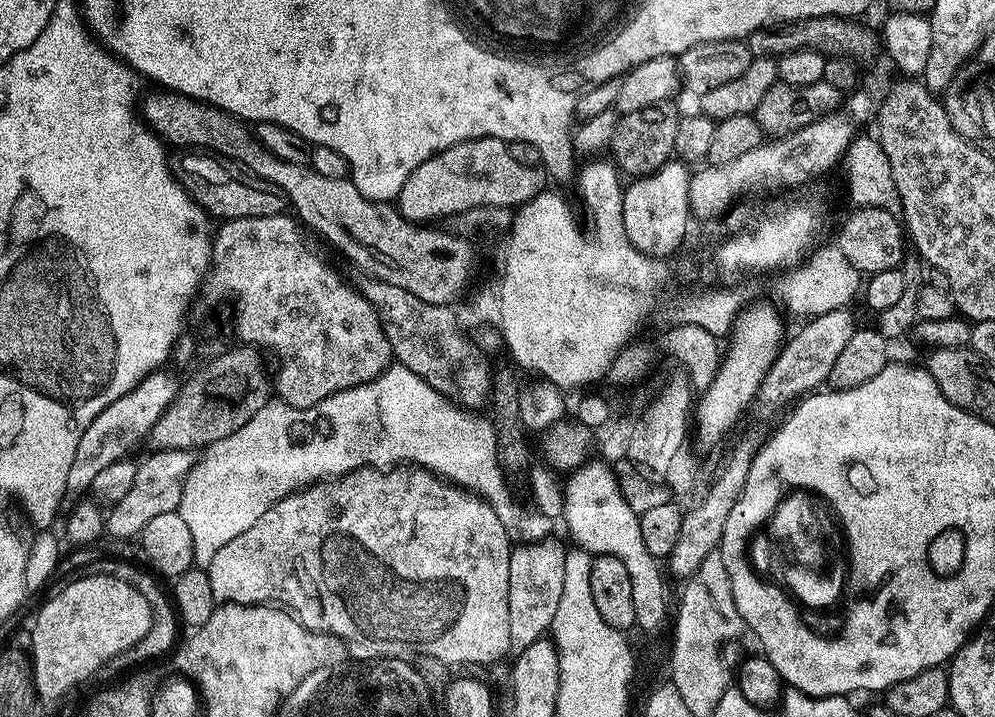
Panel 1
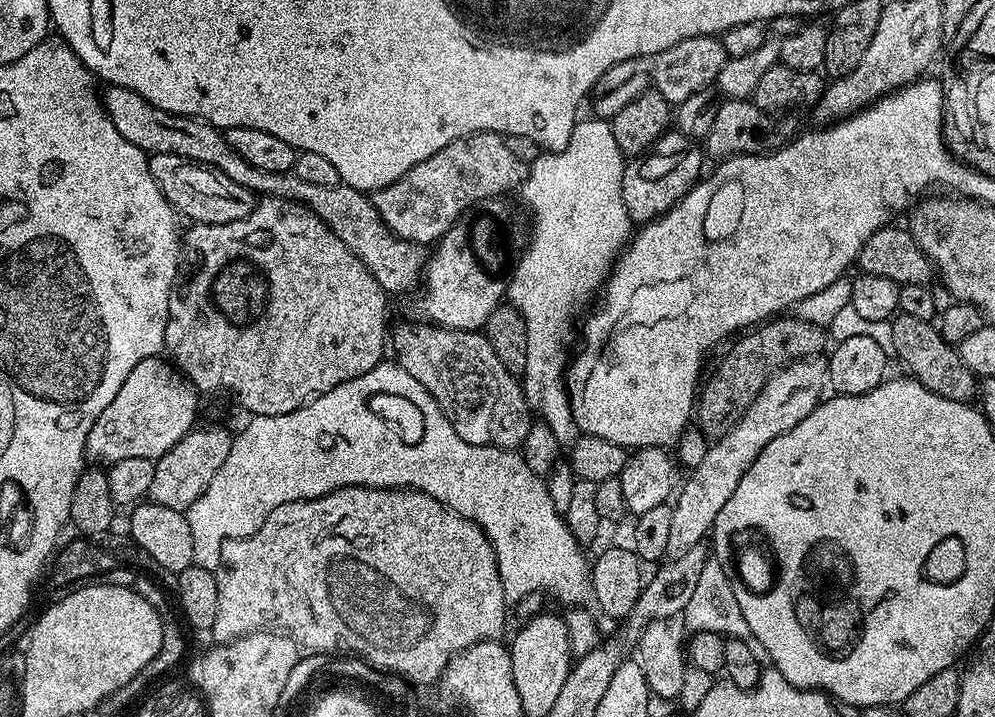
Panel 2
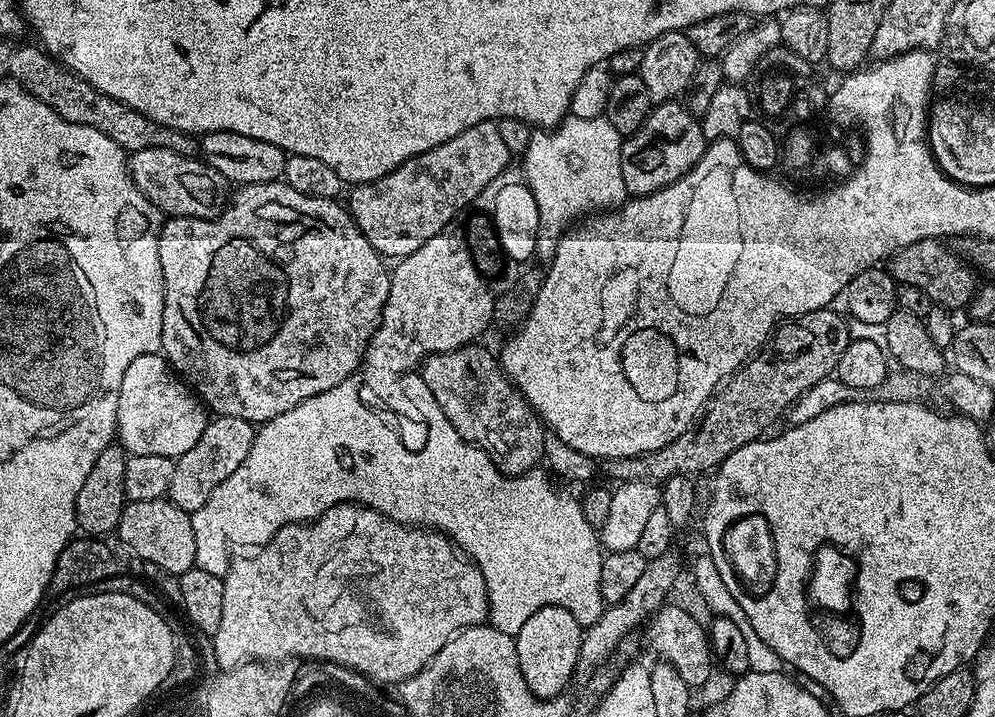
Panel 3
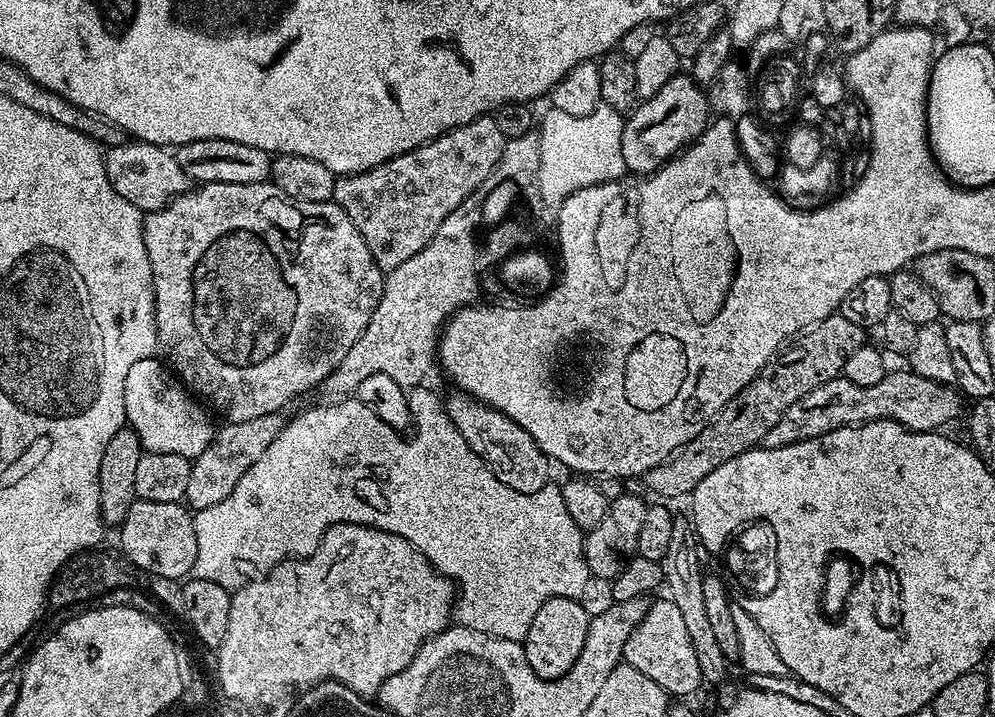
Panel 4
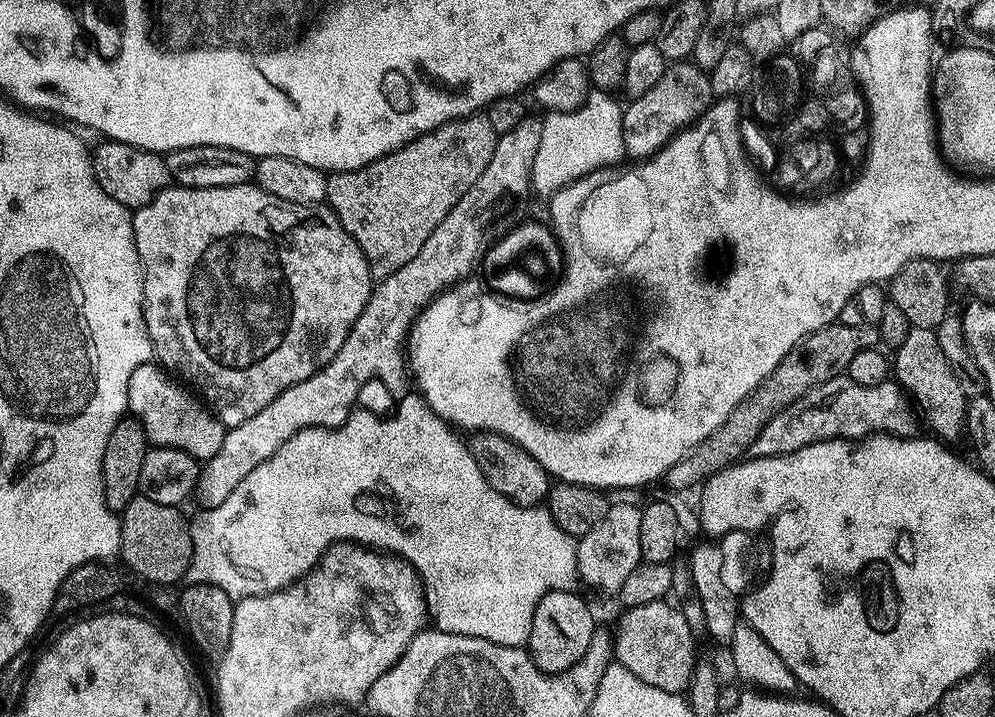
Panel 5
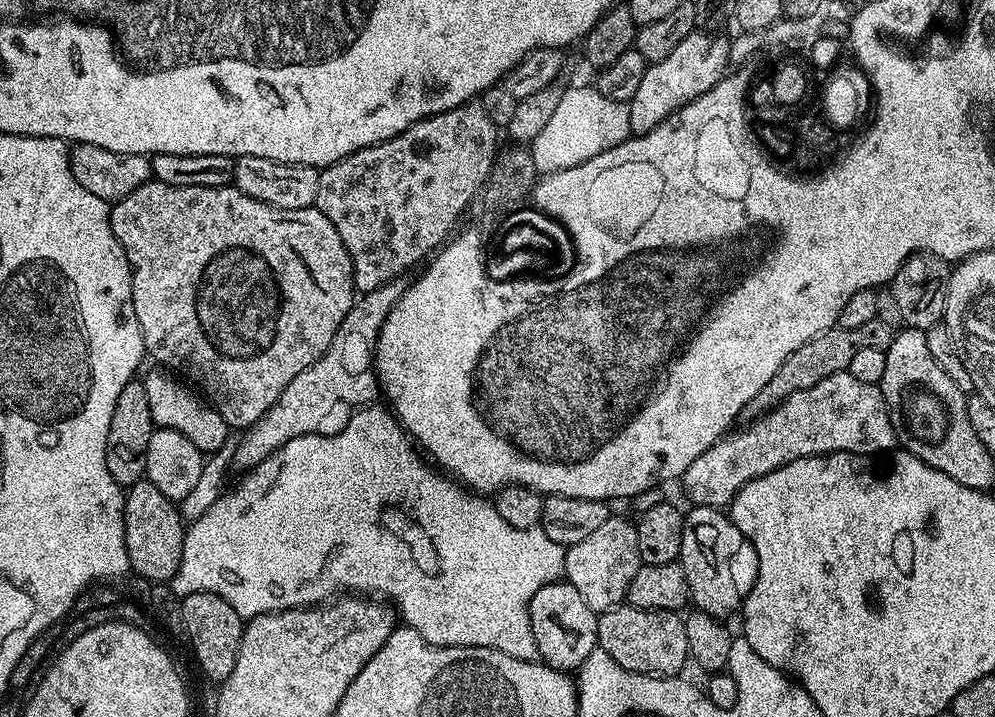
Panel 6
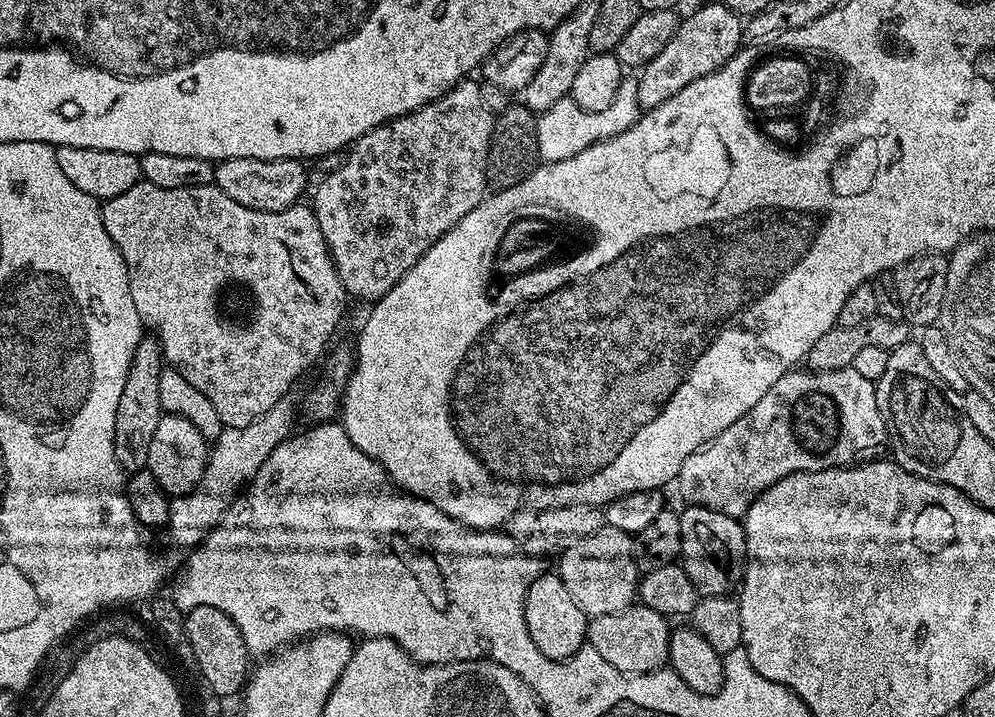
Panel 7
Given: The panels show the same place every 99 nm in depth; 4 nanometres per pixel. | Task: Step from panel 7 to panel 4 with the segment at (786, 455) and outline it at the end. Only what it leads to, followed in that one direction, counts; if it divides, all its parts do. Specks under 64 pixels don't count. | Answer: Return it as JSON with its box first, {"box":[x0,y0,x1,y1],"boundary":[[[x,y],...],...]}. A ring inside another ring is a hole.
{"box":[762,370,966,448],"boundary":[[[911,370],[889,371],[882,382],[874,386],[854,386],[854,382],[837,378],[810,390],[806,398],[798,398],[798,402],[794,402],[778,422],[774,422],[762,444],[765,448],[777,448],[871,420],[893,420],[915,432],[934,432],[943,429],[943,424],[965,415],[966,404],[963,402],[961,393],[952,384],[922,378]]]}

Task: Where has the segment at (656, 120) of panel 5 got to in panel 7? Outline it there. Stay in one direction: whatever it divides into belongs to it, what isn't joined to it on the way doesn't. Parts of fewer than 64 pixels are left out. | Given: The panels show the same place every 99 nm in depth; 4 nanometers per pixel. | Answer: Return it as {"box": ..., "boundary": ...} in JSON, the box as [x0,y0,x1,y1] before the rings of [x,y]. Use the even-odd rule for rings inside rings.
{"box":[635,2,744,110],"boundary":[[[722,2],[716,4],[704,4],[697,12],[692,12],[681,19],[678,30],[662,54],[654,58],[650,63],[639,69],[635,77],[638,86],[638,102],[641,109],[651,110],[662,106],[666,98],[674,98],[690,82],[698,78],[706,78],[706,74],[716,72],[722,65],[739,52],[744,38],[744,26],[741,17],[731,12]]]}

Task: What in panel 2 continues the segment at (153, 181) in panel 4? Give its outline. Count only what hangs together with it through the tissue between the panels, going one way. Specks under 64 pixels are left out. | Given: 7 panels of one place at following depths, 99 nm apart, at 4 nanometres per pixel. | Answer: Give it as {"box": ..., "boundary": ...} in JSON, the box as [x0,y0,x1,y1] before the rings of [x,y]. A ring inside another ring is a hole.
{"box":[148,154,257,224],"boundary":[[[170,154],[149,155],[148,169],[158,182],[162,194],[185,221],[197,224],[225,224],[238,222],[238,218],[246,218],[256,208],[257,193],[246,186],[238,186],[234,178],[225,172],[195,162],[182,162],[180,157]]]}

